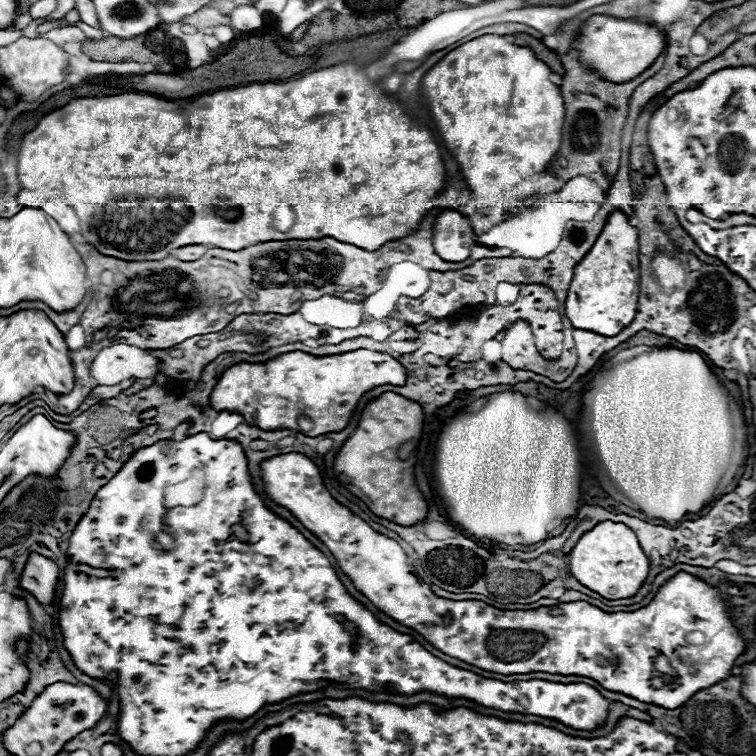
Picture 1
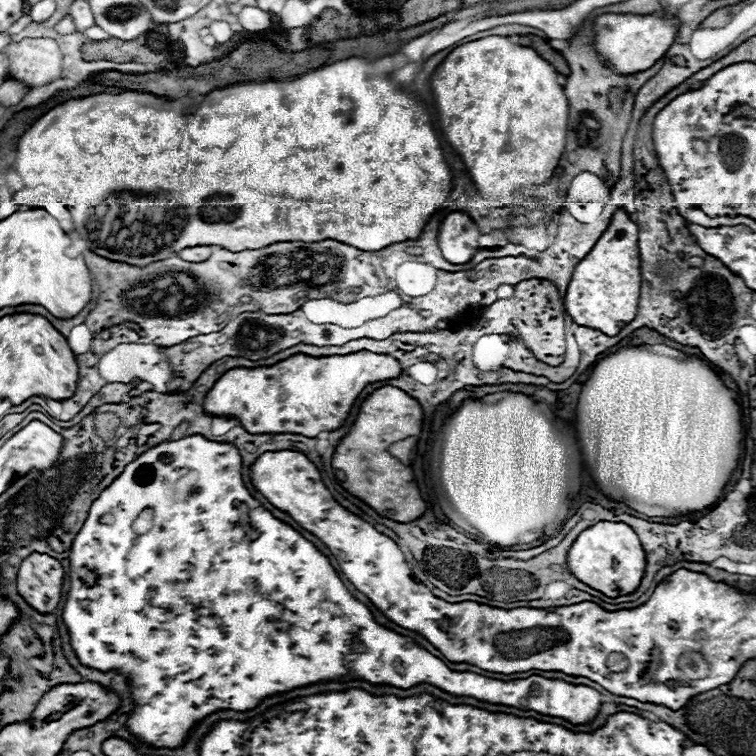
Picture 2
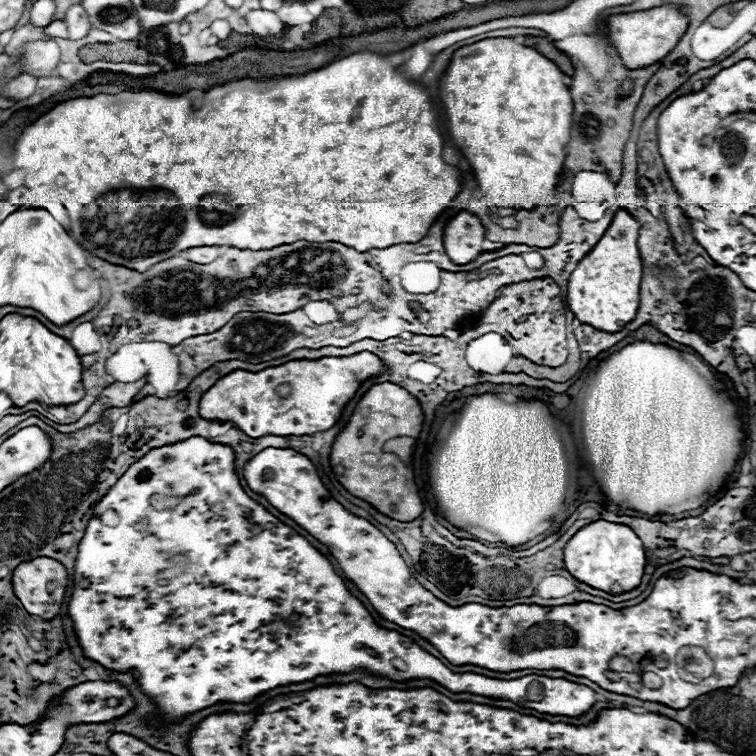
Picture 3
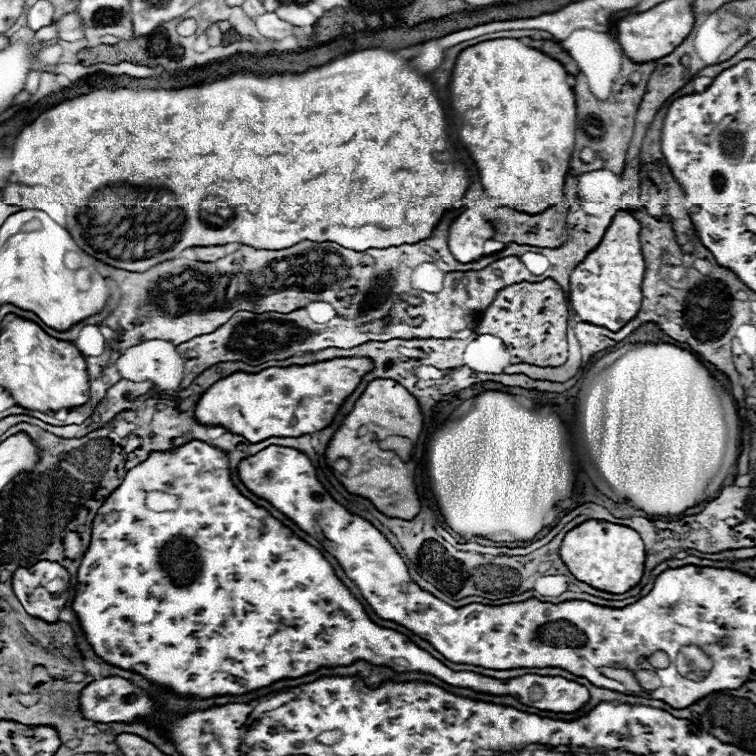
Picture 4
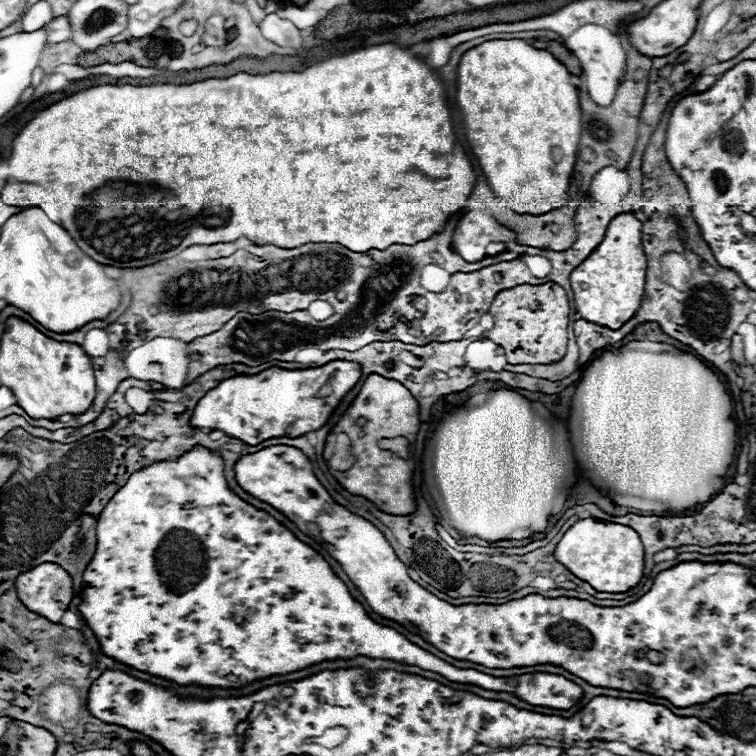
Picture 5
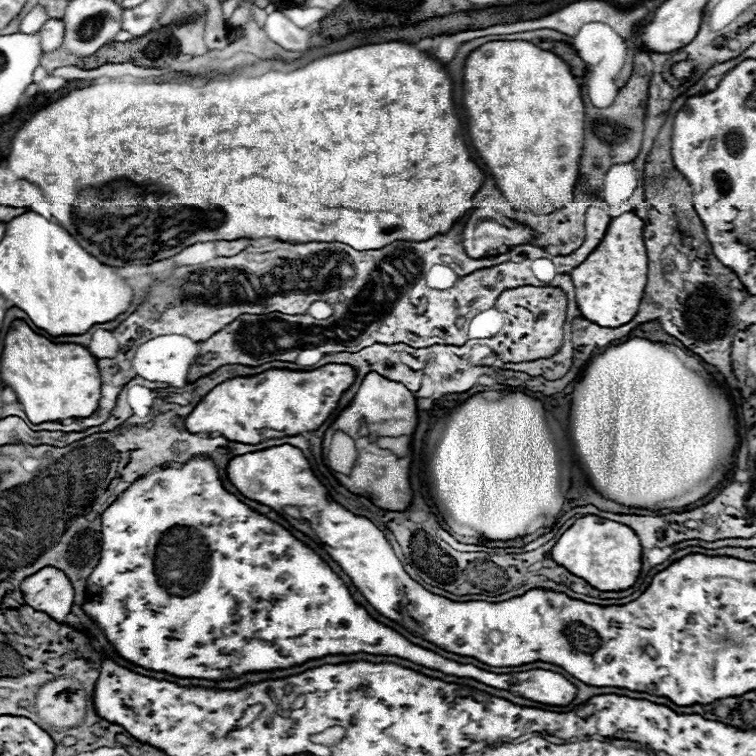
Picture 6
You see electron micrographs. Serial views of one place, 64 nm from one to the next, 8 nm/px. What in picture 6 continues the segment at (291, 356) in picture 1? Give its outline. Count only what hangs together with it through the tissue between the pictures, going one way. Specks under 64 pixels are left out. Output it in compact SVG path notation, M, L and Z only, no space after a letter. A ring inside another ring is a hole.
M326 364L318 370L266 370L256 376L240 376L218 384L190 412L184 426L190 434L218 432L226 440L258 444L268 438L312 432L330 416L344 390L354 382L354 368L348 364Z

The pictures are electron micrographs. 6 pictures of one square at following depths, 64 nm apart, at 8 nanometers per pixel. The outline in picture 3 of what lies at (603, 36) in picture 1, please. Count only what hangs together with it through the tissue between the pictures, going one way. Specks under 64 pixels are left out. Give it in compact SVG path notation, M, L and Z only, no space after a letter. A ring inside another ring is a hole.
M662 4L652 10L644 12L630 12L630 14L616 14L606 20L606 34L614 48L618 50L626 68L644 68L644 64L654 64L662 60L668 52L674 50L678 40L688 30L688 16L682 12L678 4Z

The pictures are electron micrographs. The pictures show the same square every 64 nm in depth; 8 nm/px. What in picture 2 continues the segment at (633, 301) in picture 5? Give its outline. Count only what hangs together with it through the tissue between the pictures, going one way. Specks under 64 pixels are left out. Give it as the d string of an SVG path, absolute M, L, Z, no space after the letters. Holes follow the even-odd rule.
M618 210L600 240L584 260L574 268L564 298L566 312L578 326L596 328L608 336L616 336L624 324L632 322L640 296L640 256L638 256L638 224L624 210Z

